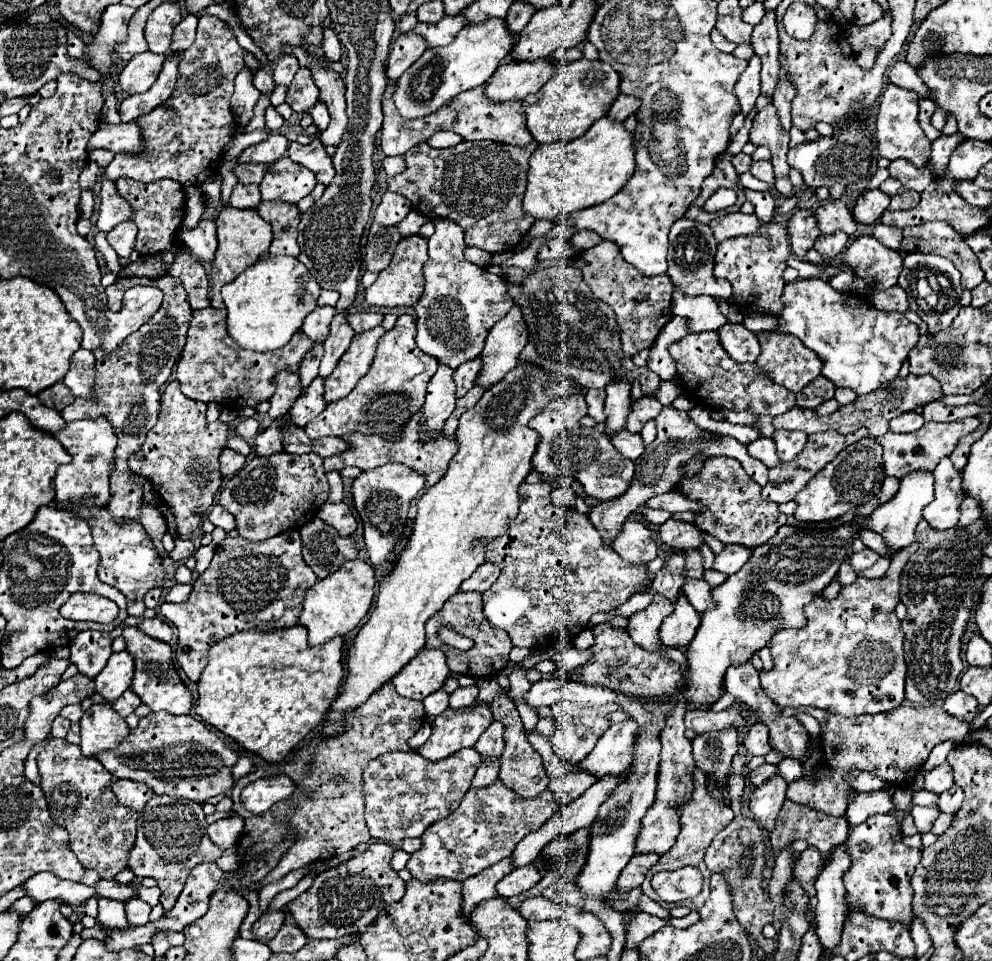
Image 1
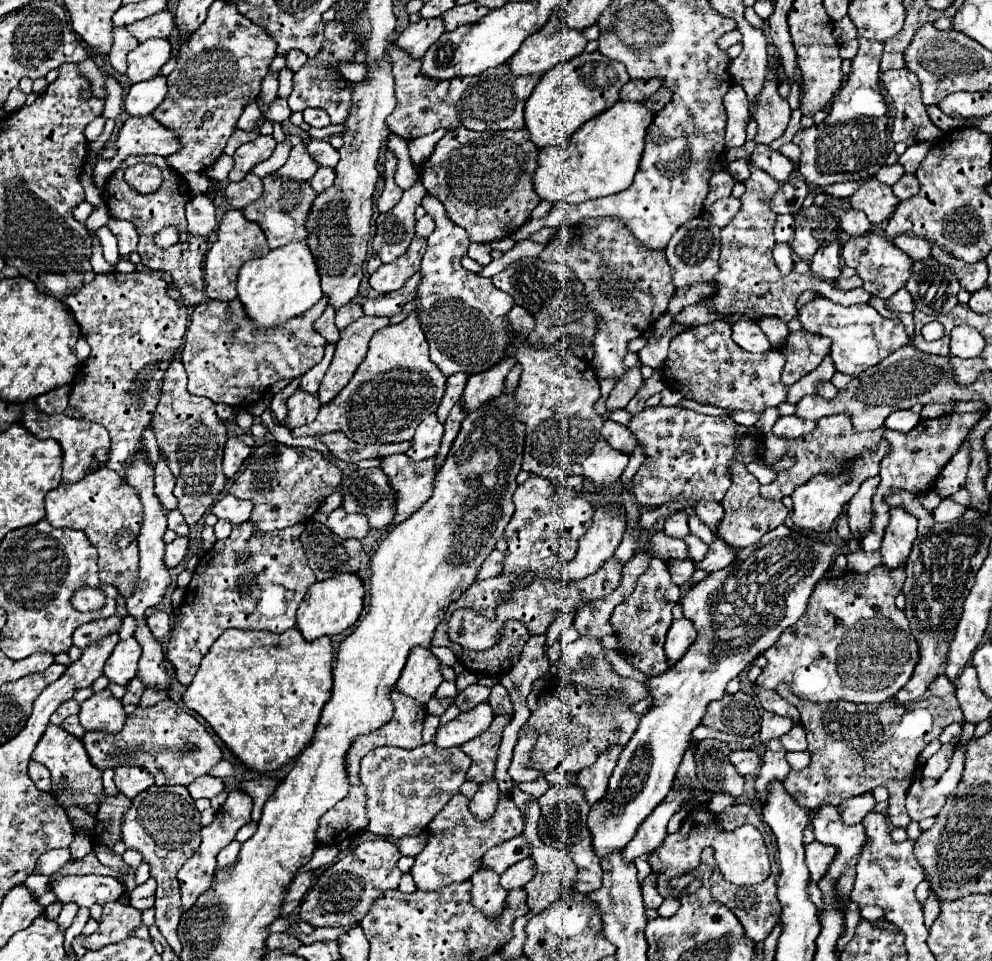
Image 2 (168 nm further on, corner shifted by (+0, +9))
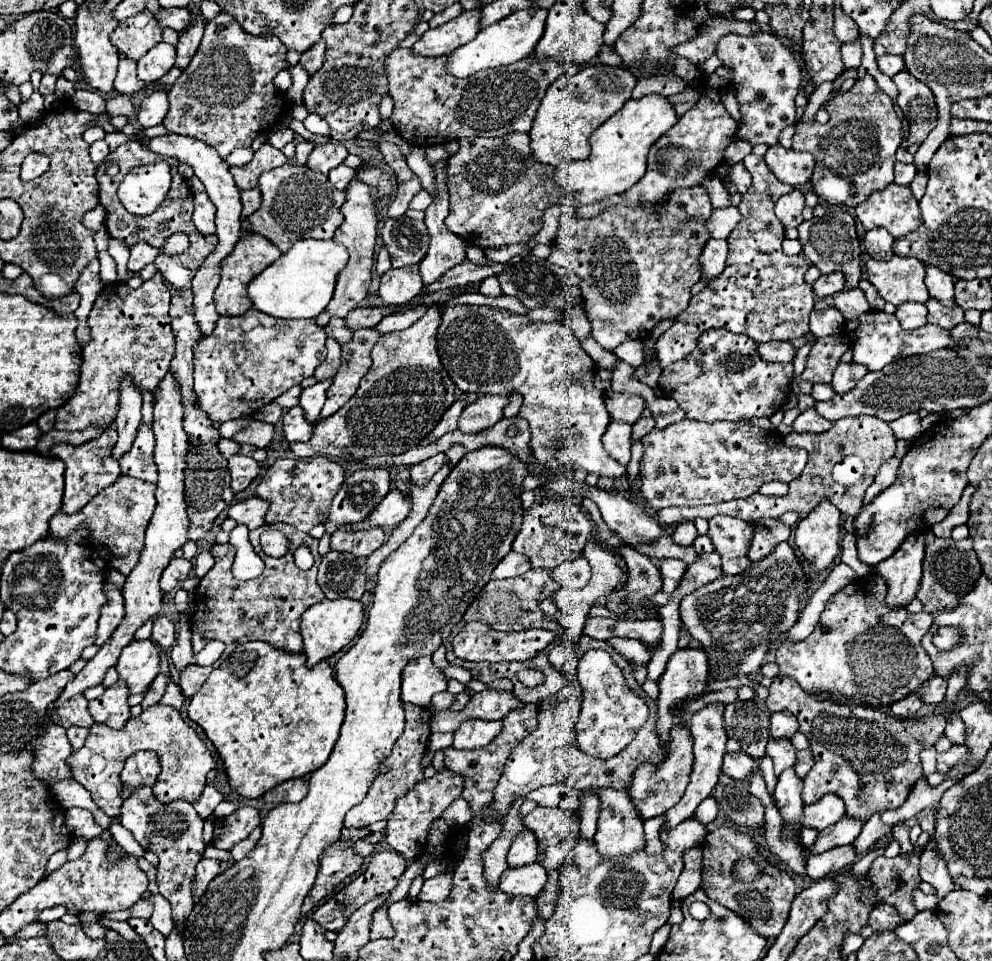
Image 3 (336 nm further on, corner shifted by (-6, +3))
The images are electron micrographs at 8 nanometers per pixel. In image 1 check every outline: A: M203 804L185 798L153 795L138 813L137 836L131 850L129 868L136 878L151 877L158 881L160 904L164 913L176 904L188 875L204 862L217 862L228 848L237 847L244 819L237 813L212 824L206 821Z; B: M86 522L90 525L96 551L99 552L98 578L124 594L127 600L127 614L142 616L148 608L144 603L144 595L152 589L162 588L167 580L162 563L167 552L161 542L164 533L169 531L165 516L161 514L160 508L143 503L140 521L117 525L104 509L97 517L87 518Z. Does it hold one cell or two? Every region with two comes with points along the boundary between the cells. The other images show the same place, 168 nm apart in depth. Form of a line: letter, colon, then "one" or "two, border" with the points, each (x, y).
A: two, border (209, 824), (207, 826), (207, 835), (224, 851)
B: two, border (140, 521), (139, 523), (151, 540), (152, 545), (162, 558)

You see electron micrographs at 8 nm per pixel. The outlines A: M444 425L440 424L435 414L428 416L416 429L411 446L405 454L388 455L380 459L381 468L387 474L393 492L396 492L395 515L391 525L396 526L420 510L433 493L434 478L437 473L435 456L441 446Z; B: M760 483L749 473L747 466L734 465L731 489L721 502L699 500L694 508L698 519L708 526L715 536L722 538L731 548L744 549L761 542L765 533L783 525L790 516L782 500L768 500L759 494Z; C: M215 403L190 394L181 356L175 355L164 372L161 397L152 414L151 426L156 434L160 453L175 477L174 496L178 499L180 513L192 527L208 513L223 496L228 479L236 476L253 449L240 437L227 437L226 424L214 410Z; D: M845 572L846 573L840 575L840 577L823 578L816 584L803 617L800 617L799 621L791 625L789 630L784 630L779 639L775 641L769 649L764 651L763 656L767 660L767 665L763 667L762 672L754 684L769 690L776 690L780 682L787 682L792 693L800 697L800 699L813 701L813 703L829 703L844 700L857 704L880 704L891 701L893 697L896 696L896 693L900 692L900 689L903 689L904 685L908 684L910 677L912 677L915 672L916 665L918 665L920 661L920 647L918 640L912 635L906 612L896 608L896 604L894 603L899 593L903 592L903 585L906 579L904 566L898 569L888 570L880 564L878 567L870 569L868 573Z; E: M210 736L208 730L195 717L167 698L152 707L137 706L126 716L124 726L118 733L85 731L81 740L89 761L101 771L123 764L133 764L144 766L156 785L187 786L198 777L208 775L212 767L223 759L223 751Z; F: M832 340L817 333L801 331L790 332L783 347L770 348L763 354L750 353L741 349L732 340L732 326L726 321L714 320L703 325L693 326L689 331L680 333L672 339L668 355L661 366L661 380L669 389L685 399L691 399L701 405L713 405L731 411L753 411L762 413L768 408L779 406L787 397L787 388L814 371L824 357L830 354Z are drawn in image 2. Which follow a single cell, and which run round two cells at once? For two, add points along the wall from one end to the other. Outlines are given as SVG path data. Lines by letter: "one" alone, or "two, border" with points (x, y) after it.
A: two, border (405, 453), (413, 463), (431, 456), (434, 457)
B: two, border (721, 502), (724, 514), (719, 523), (717, 535)
C: two, border (229, 438), (224, 443), (222, 452), (222, 470), (227, 479)
D: one
E: one
F: two, border (779, 349), (785, 357), (780, 379), (786, 388)

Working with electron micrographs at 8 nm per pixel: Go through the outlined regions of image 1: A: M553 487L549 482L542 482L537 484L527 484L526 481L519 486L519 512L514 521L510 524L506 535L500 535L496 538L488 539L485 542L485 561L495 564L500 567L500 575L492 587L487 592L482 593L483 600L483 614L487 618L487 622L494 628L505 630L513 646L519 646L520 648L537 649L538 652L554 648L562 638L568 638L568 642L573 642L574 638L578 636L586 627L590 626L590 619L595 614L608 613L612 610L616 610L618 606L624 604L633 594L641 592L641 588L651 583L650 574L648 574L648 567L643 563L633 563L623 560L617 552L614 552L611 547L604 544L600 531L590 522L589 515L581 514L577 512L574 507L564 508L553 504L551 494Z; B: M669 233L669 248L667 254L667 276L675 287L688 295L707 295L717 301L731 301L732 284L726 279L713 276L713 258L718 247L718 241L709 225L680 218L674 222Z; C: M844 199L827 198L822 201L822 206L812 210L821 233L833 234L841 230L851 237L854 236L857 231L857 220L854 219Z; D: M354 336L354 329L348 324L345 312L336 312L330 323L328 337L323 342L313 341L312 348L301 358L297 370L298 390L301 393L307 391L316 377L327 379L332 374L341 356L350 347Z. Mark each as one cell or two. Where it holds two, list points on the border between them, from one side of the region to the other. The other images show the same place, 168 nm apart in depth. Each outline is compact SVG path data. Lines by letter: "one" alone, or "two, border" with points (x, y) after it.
A: one
B: one
C: one
D: two, border (323, 342), (320, 359), (318, 376)

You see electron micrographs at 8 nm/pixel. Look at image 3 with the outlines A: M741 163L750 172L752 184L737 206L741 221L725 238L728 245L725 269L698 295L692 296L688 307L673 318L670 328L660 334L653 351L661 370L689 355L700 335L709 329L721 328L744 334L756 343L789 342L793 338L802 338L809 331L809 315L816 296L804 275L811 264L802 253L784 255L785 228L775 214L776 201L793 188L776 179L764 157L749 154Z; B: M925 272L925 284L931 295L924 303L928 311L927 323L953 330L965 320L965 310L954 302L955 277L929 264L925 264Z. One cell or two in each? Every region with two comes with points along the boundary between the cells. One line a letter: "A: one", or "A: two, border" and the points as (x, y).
A: one
B: two, border (930, 296), (937, 298), (945, 305), (955, 304)

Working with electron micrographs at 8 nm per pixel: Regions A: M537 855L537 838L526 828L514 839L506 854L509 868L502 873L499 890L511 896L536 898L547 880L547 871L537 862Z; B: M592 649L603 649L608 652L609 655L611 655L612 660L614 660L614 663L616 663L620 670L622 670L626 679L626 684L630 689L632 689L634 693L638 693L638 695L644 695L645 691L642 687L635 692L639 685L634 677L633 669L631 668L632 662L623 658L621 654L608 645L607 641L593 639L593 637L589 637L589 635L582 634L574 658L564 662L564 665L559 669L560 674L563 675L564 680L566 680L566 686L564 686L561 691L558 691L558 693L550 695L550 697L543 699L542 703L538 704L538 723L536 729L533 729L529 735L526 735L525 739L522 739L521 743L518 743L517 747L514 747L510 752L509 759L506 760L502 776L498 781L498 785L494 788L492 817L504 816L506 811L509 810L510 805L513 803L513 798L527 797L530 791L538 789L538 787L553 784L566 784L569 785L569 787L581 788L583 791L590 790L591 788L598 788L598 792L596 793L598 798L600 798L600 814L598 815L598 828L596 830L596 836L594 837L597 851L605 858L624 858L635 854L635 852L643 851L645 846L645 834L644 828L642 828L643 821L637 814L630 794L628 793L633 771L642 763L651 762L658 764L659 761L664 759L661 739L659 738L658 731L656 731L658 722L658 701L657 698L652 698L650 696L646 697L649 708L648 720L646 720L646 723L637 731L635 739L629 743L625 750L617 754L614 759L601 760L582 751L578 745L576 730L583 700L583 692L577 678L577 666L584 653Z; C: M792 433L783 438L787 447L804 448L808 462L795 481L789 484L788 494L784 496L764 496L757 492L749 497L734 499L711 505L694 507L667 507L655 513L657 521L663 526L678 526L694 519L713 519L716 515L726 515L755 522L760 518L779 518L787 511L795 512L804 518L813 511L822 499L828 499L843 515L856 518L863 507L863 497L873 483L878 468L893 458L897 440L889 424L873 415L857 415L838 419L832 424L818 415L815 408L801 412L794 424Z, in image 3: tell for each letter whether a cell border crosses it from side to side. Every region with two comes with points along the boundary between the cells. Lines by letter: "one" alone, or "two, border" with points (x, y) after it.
A: two, border (536, 862), (522, 866), (509, 868)
B: two, border (598, 788), (600, 786), (612, 785), (616, 788), (623, 787), (627, 791)
C: two, border (832, 426), (818, 433), (792, 432)

